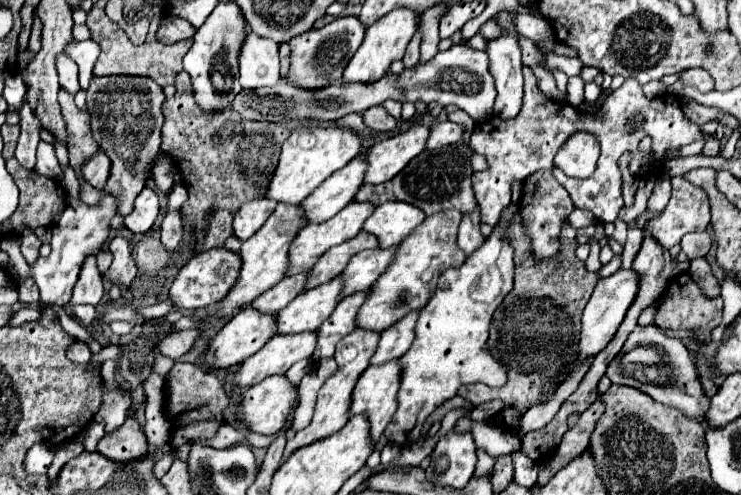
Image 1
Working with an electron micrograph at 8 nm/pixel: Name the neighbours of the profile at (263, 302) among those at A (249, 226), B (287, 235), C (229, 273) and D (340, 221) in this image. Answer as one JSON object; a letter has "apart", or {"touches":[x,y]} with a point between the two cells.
{"A":"apart","B":{"touches":[268,290]},"C":"apart","D":{"touches":[298,273]}}

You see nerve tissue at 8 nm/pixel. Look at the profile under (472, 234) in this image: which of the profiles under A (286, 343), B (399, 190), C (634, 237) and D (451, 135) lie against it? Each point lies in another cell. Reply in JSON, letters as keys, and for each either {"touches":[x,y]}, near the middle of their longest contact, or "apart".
{"A":"apart","B":{"touches":[470,212]},"C":"apart","D":"apart"}

